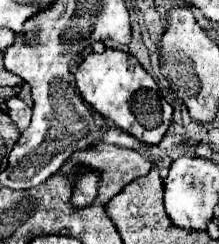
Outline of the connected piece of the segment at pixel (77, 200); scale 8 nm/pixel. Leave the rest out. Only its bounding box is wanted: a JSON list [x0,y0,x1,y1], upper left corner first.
[72,169,100,207]

